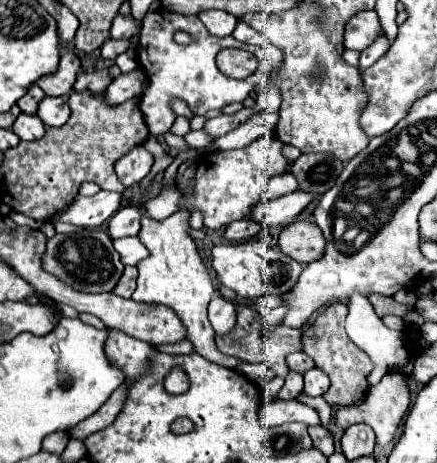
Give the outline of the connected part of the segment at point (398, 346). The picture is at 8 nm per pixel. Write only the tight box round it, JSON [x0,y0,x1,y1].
[346,293,414,387]

